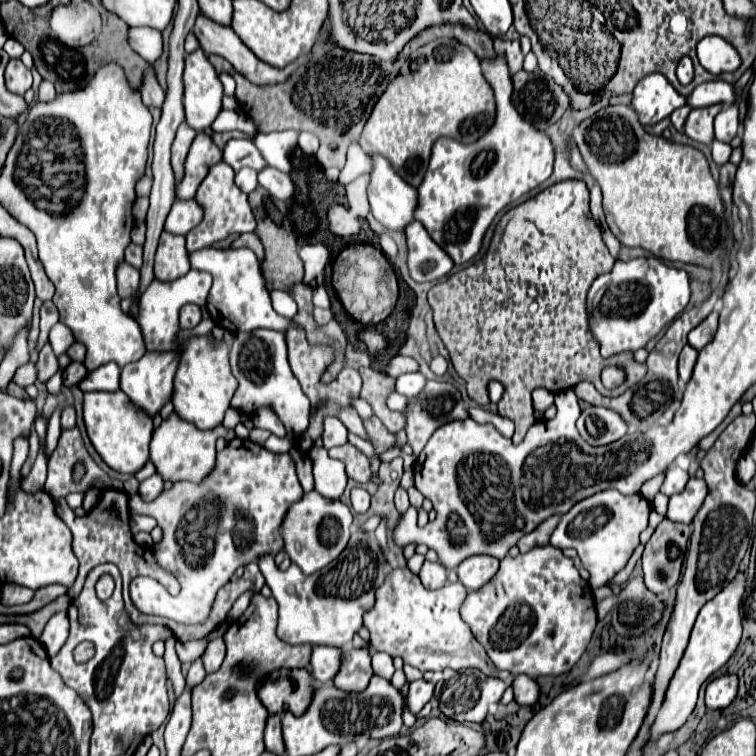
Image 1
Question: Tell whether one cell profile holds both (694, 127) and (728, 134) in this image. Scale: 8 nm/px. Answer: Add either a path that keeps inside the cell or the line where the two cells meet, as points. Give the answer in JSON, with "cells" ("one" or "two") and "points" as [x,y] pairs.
{"cells":"two","points":[[715,138],[713,122],[716,118],[716,115],[723,109],[724,105]]}

